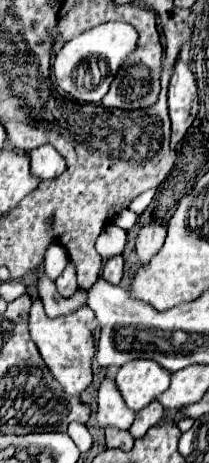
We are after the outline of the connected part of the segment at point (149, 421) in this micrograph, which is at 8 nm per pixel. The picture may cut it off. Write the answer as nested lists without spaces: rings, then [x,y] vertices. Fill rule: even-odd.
[[[152,401],[148,407],[144,407],[142,411],[138,411],[138,413],[136,413],[136,419],[134,419],[134,423],[132,423],[132,427],[128,429],[128,431],[132,433],[132,437],[134,437],[134,439],[144,437],[150,427],[154,427],[156,423],[160,423],[162,411],[164,411],[164,409],[160,407],[158,401]]]

